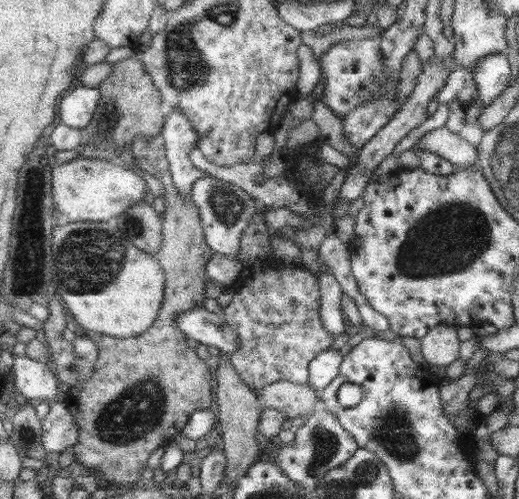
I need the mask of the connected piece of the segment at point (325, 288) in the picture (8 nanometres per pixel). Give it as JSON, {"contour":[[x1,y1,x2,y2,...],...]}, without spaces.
{"contour":[[320,272,319,279,318,285,321,293,320,319,322,319,326,331,336,338,338,335,345,333,344,331,347,328,340,307,343,291,332,273]]}

